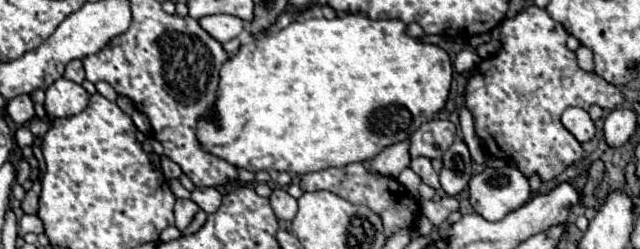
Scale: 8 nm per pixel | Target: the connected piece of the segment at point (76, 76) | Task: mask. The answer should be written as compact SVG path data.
M74 59L66 65L66 73L64 73L66 79L74 81L74 83L82 83L84 81L84 65L82 65L82 59Z

